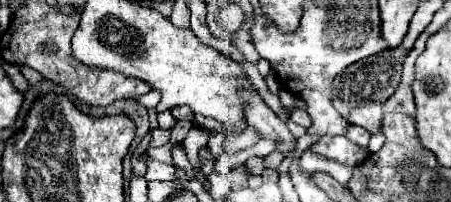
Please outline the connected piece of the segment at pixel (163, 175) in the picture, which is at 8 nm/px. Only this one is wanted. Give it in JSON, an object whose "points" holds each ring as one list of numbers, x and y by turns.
{"points":[[146,153,142,154,139,159,147,166,144,176,147,181,173,181,175,179,176,167,174,165,161,163]]}

